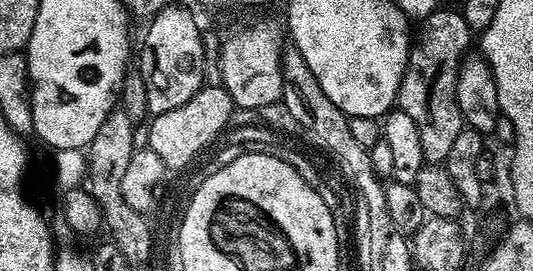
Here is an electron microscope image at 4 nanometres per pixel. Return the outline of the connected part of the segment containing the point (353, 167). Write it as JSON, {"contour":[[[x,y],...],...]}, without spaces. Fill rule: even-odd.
{"contour":[[[287,45],[281,51],[280,69],[283,78],[283,94],[281,101],[291,114],[296,117],[305,131],[309,130],[324,144],[341,162],[345,172],[354,180],[361,198],[354,206],[354,222],[357,224],[394,224],[386,207],[385,185],[373,170],[369,160],[369,149],[362,147],[350,132],[349,117],[330,102],[325,92],[314,78],[310,66],[295,48]]]}

